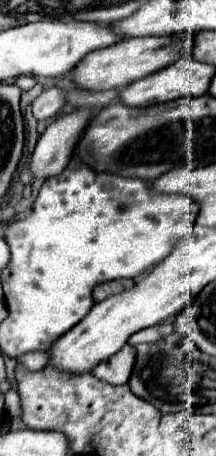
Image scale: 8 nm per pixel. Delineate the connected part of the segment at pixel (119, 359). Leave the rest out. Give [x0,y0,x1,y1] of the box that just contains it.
[91,345,135,385]

